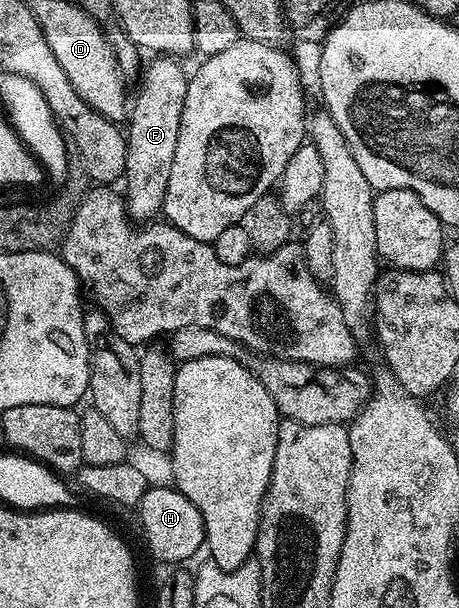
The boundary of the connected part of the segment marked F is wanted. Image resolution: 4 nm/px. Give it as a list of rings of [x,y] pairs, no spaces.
[[[156,55],[153,61],[143,66],[144,78],[140,81],[140,90],[134,93],[130,105],[130,116],[126,121],[126,167],[122,178],[122,196],[126,202],[128,216],[133,222],[144,223],[155,213],[159,214],[164,208],[166,187],[170,183],[170,167],[174,164],[174,150],[178,147],[178,131],[182,123],[182,107],[188,90],[189,74],[179,65],[177,58],[172,55]]]

